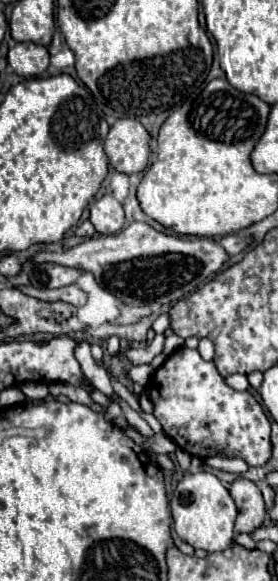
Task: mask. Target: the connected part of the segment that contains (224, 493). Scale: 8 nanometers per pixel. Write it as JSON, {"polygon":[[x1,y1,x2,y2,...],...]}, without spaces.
{"polygon":[[185,471,181,481,177,483,177,489,173,491,169,505,174,531,195,549,205,549,209,553,225,551,225,547,229,547,229,543,233,541,233,523,237,517,237,507,229,491,221,485,221,481,215,475,205,471,201,473]]}

